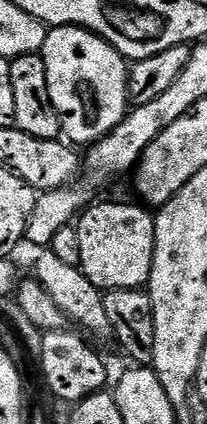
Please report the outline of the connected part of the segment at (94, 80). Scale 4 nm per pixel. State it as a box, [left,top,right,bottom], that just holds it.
[42,26,130,148]

